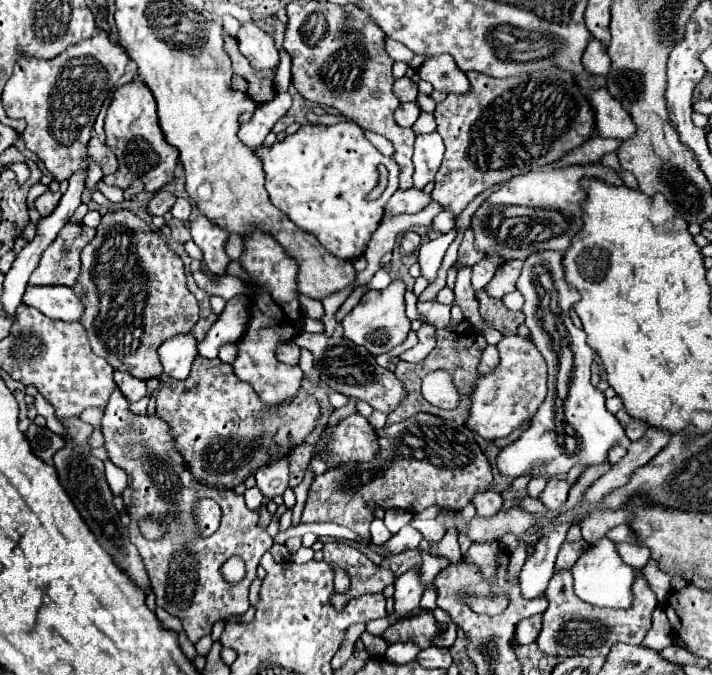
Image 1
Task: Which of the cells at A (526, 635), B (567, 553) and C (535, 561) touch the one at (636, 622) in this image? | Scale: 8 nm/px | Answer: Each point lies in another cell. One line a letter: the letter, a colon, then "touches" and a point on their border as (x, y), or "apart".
A: touches (541, 628)
B: touches (561, 570)
C: touches (548, 583)

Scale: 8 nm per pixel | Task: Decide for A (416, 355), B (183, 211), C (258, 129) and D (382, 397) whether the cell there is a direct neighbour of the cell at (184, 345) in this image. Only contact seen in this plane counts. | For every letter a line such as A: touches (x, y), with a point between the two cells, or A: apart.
A: apart
B: apart
C: apart
D: apart

